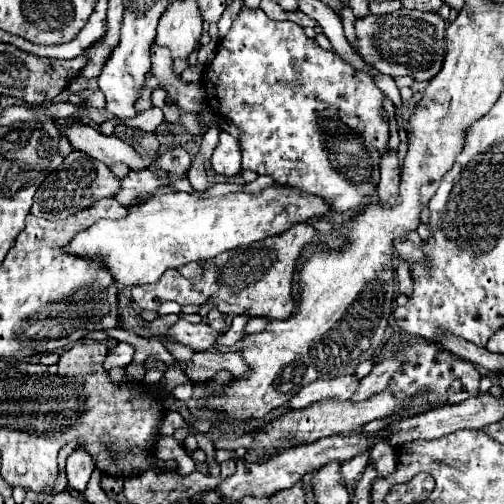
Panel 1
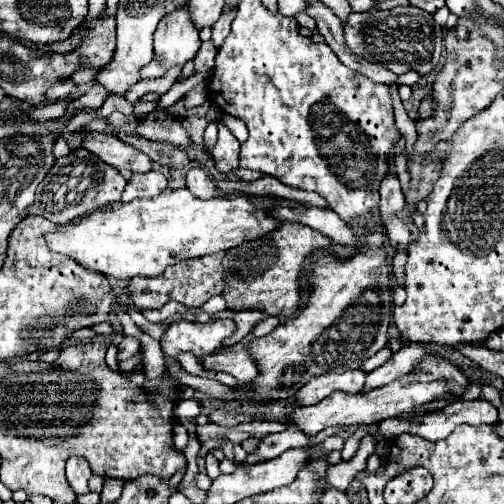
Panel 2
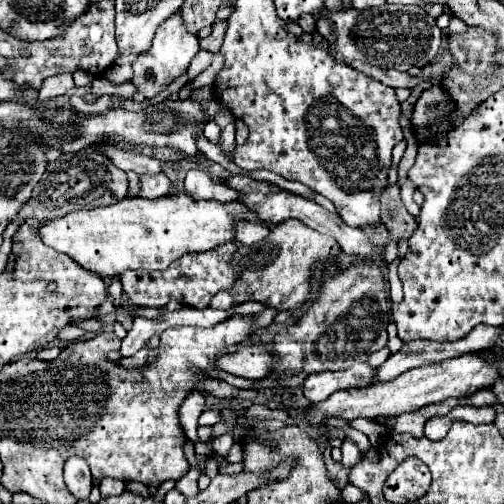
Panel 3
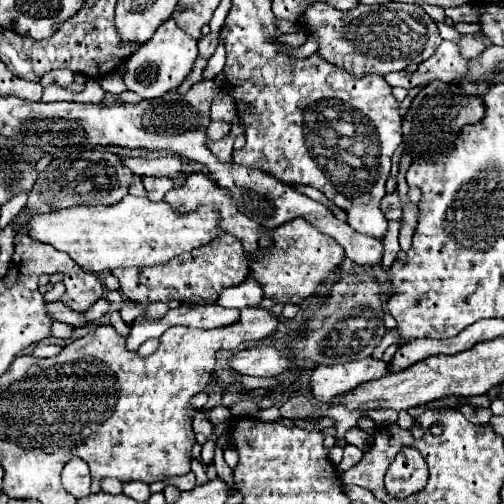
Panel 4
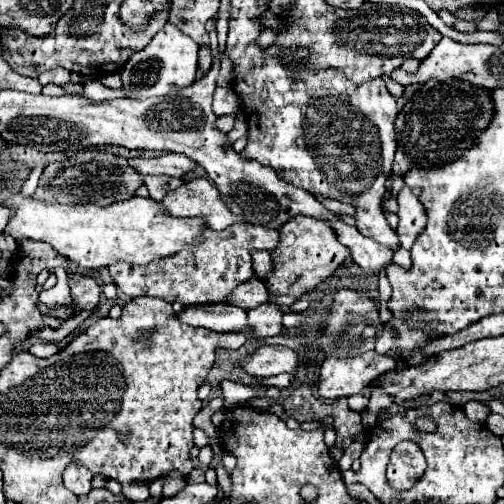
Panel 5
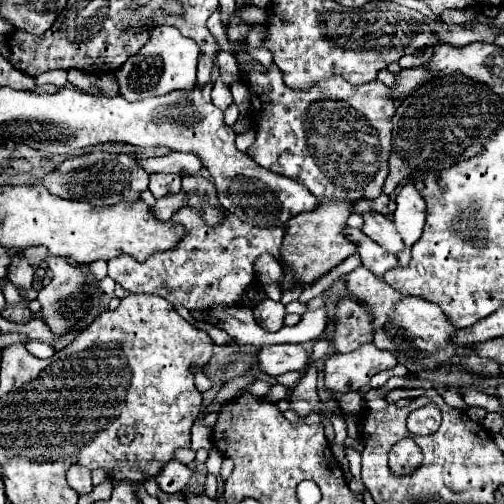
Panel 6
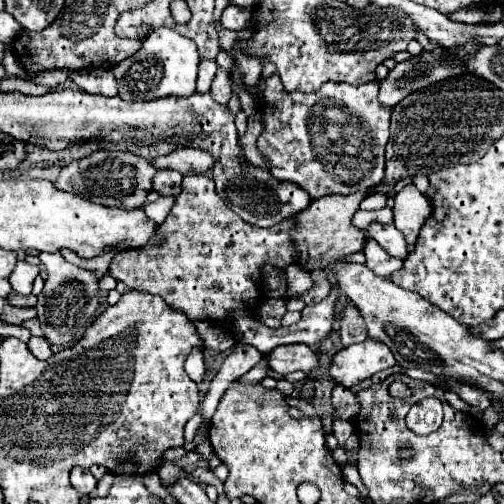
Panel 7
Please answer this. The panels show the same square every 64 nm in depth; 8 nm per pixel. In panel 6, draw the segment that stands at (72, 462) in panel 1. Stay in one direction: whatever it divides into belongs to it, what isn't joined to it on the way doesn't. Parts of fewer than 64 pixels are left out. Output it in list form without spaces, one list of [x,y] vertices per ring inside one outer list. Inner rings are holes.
[[[72,466],[68,470],[68,476],[66,476],[68,484],[78,492],[78,494],[88,494],[94,486],[92,486],[92,480],[90,480],[90,470],[84,468],[84,466]]]

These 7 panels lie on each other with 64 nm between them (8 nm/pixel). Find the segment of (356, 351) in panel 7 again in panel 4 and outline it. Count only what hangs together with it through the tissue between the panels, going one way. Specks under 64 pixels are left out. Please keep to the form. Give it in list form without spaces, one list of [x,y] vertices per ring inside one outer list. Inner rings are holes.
[[[370,356],[362,360],[352,360],[346,364],[330,364],[318,366],[312,372],[310,386],[312,394],[318,402],[332,404],[332,400],[344,392],[356,390],[360,384],[368,380],[376,380],[388,373],[389,367],[383,360]]]

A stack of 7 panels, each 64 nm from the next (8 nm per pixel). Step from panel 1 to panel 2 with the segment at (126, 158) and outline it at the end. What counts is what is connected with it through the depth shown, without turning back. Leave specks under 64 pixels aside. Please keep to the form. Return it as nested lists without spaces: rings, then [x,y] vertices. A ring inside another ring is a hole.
[[[96,132],[96,136],[88,138],[88,144],[84,144],[84,148],[118,170],[124,170],[124,168],[128,168],[132,172],[150,172],[152,170],[152,160],[144,152],[120,142],[112,134]]]

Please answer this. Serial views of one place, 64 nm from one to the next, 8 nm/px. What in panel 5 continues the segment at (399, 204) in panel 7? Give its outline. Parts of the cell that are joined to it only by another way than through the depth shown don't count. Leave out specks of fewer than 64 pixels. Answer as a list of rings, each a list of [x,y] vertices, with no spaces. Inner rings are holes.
[[[404,186],[398,194],[398,236],[400,236],[400,246],[410,250],[416,236],[422,234],[424,224],[426,224],[426,214],[424,214],[424,206],[418,200],[416,194],[412,194],[412,190],[408,186]]]

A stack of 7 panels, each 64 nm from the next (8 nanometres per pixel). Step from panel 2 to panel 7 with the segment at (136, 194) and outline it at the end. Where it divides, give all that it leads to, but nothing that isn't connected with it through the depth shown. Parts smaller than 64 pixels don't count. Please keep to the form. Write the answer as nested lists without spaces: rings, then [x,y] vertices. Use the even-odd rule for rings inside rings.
[[[158,170],[154,180],[154,190],[162,196],[178,196],[182,188],[182,174],[178,170]]]

